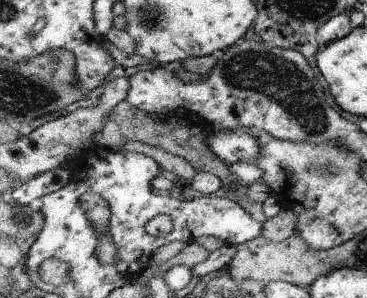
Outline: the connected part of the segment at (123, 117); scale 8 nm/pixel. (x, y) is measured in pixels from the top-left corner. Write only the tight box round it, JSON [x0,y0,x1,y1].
[98,100,232,179]

